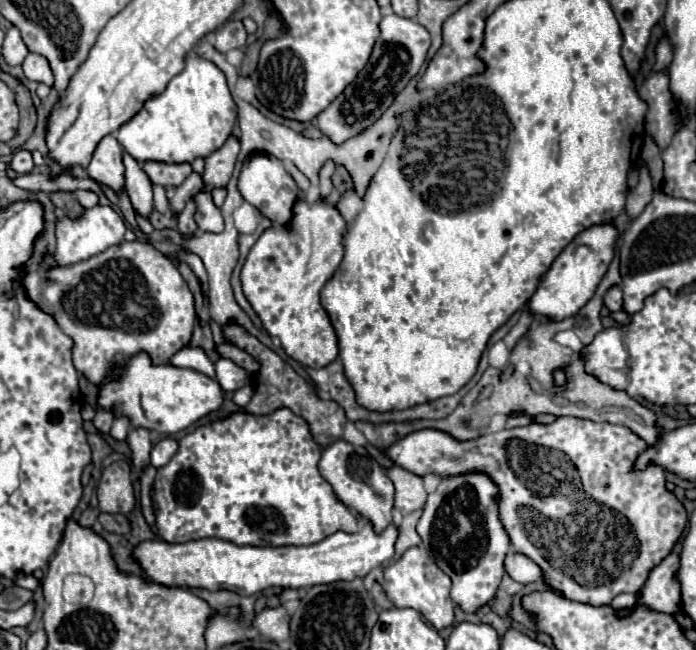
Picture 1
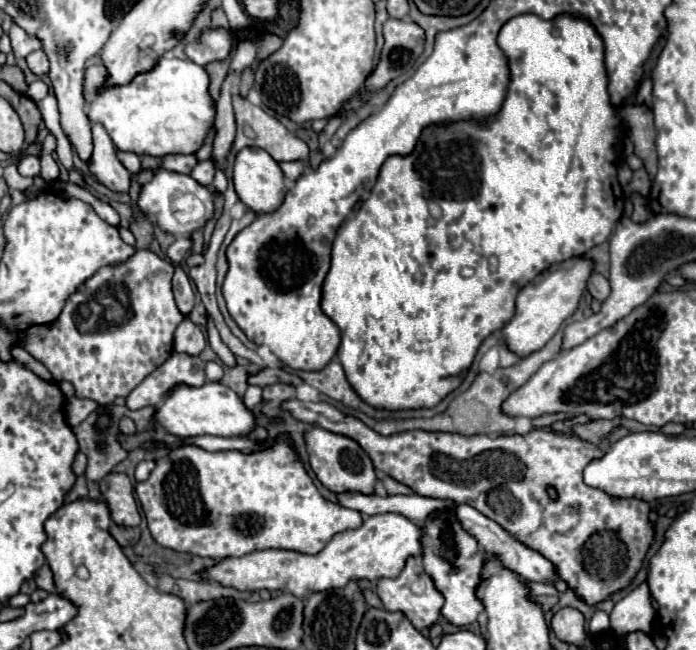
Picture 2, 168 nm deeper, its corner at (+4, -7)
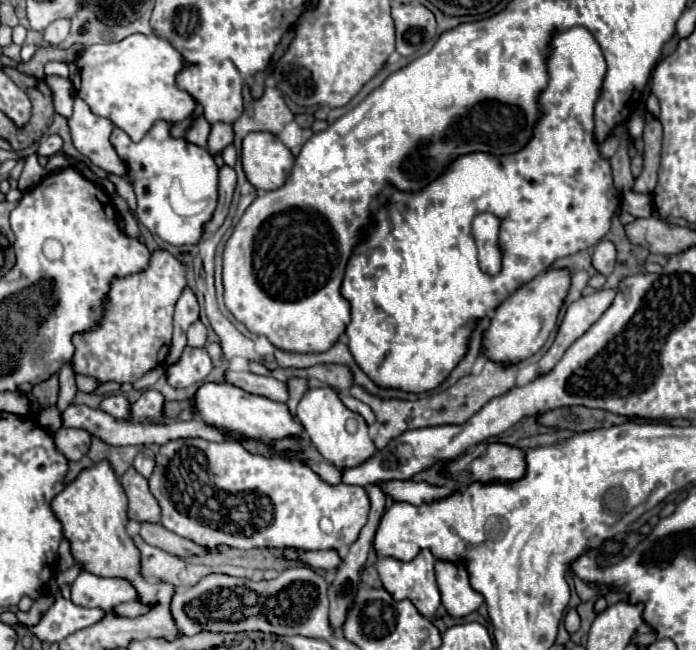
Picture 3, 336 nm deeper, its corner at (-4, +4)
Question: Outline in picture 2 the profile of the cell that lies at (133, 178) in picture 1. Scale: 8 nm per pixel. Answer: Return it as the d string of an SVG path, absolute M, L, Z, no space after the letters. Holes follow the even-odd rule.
M95 123L93 125L93 163L89 165L91 173L99 179L99 183L103 183L107 189L111 191L119 191L119 193L129 193L133 175L129 173L129 169L119 161L117 157L117 149L111 141L111 137L107 135L105 127Z

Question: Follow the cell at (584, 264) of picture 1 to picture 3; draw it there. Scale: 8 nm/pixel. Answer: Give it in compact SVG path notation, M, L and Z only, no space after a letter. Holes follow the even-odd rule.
M549 270L535 276L523 288L515 290L499 308L493 312L491 326L483 332L481 354L497 364L517 364L529 356L533 356L549 338L551 330L557 324L557 314L563 304L563 298L569 290L571 274L569 270Z

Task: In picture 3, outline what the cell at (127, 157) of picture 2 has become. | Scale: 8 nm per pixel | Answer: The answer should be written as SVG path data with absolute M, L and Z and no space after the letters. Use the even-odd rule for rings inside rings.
M165 120L155 122L141 142L133 142L121 128L113 128L109 140L127 164L127 178L137 196L139 222L173 246L199 244L203 226L217 206L217 164L213 156L185 138L173 138L171 124Z

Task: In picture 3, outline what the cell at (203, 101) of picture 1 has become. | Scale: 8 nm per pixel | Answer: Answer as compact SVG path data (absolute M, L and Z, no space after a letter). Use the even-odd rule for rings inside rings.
M131 34L119 42L89 46L77 60L77 74L73 78L73 88L77 96L81 96L89 104L93 114L109 118L115 126L127 132L133 142L139 142L145 136L145 132L149 132L153 122L165 120L175 124L191 116L191 112L195 110L193 96L189 96L187 92L175 86L175 76L177 72L181 72L181 68L183 68L181 54L167 40L161 40L155 34L149 34L149 36Z

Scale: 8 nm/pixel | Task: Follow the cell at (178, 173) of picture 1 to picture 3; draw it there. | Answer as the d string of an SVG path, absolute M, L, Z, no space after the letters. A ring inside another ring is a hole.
M197 116L193 122L191 122L191 128L187 130L185 138L201 148L207 148L207 138L209 138L209 132L211 132L211 124L205 120L205 116Z

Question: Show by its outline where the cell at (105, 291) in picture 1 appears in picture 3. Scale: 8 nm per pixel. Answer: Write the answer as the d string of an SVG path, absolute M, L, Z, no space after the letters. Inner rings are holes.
M155 250L151 254L149 268L137 276L113 280L103 324L85 334L73 338L75 374L93 376L99 382L135 382L151 368L159 366L169 352L173 332L173 310L179 300L185 282L185 266L167 250Z

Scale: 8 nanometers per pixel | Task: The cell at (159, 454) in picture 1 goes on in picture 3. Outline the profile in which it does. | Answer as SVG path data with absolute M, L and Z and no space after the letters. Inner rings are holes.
M149 448L141 450L135 456L135 460L133 460L133 468L137 472L141 472L145 478L149 478L151 472L153 472L153 468L155 468L155 454L153 454L153 450L149 450Z

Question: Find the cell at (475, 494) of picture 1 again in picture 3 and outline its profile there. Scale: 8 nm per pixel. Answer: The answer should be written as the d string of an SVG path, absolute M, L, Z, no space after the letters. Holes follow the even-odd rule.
M437 562L435 576L441 592L441 602L449 616L453 618L469 616L483 604L483 596L471 588L467 572L457 570L455 564Z

